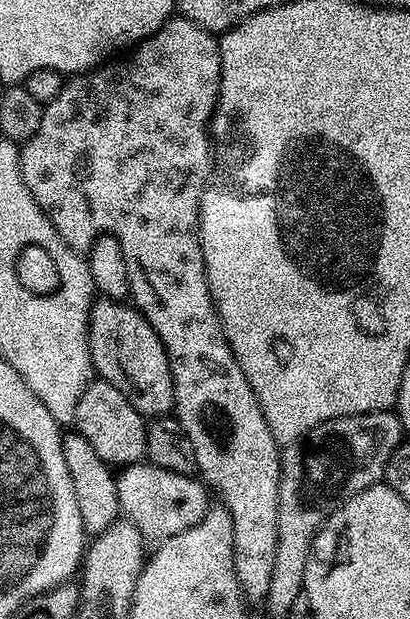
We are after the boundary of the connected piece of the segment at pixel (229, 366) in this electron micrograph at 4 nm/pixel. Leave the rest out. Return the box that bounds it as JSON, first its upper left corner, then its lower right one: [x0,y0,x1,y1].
[21,16,283,603]

